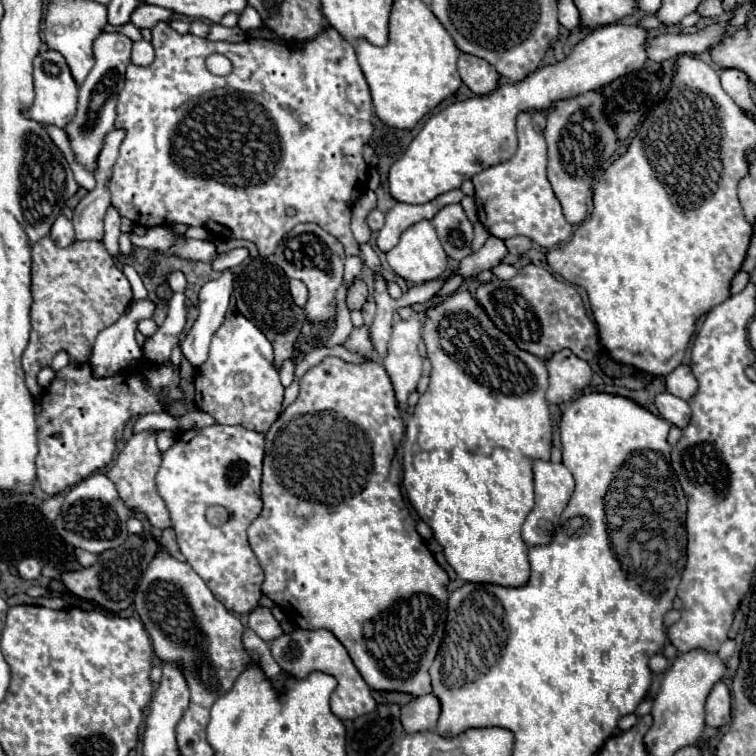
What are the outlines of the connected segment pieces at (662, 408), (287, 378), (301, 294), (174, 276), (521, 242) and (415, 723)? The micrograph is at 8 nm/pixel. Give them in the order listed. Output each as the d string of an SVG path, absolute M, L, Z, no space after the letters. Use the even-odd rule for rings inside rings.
M661 392L655 396L655 406L659 410L659 414L669 420L673 426L685 428L691 420L691 408L685 400L669 394L669 392Z
M287 358L287 362L283 362L279 374L281 374L281 384L283 386L289 386L293 382L293 370L295 370L295 364L297 364L297 358Z
M291 280L289 286L291 286L291 296L293 296L295 304L303 308L307 304L307 286L303 286L303 282L299 282L299 280Z
M171 272L171 274L167 274L165 282L169 284L171 292L185 292L185 288L187 288L187 278L183 276L183 272Z
M513 236L513 238L509 238L507 242L505 242L505 246L507 246L507 250L511 252L511 254L523 254L523 252L527 252L531 246L533 246L533 242L529 240L529 238L523 238L523 236Z
M423 694L401 708L401 722L405 732L435 730L441 714L441 704L435 694Z

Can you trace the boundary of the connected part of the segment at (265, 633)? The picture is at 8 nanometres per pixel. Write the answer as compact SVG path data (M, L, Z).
M257 606L251 612L249 626L265 642L271 642L271 640L275 640L275 638L279 638L283 634L283 628L279 626L279 622L271 614L271 610L269 608L263 608L263 606Z

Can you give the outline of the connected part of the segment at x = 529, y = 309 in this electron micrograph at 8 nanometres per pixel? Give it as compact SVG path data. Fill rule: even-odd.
M527 264L511 280L493 278L477 288L475 298L487 310L489 318L499 330L509 334L521 350L527 350L541 360L549 358L553 352L571 348L579 358L589 362L599 350L597 328L587 316L575 286L555 278L541 266Z

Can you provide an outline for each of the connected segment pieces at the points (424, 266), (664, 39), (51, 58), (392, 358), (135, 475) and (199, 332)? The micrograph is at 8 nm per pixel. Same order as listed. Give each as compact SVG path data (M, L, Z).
M421 220L413 226L409 226L401 234L399 244L387 252L387 262L397 276L401 276L401 278L405 278L407 282L413 282L413 284L435 280L435 278L439 278L447 272L447 254L445 254L443 246L441 246L441 242L435 234L435 228L429 220Z
M715 22L705 30L695 34L659 34L647 40L647 56L653 62L663 62L667 58L677 58L681 54L701 54L707 52L711 46L721 42L725 32L733 32L727 22Z
M43 50L43 52L37 54L35 62L43 62L43 68L37 66L35 72L33 72L33 78L35 78L35 102L27 110L27 118L35 120L35 122L41 122L41 124L55 124L59 128L65 128L75 116L79 86L71 78L71 70L69 70L65 58L59 52Z
M411 314L409 320L399 320L393 324L393 334L389 340L389 352L383 366L393 382L399 406L407 408L407 396L417 388L421 378L423 358L419 356L421 342L421 316Z
M157 432L133 434L133 438L119 452L119 456L117 456L115 464L111 466L111 470L107 472L107 476L115 484L125 506L131 510L131 516L135 512L141 512L141 514L145 514L145 518L149 520L151 526L163 530L163 528L171 526L171 520L169 520L169 512L165 508L165 502L161 500L161 496L157 494L157 488L155 488L155 474L161 466L161 452L155 444L155 438L157 438Z
M225 270L217 280L203 284L199 292L199 316L185 340L181 340L181 350L193 366L201 366L207 360L211 336L225 320L231 292L233 274L229 270Z

